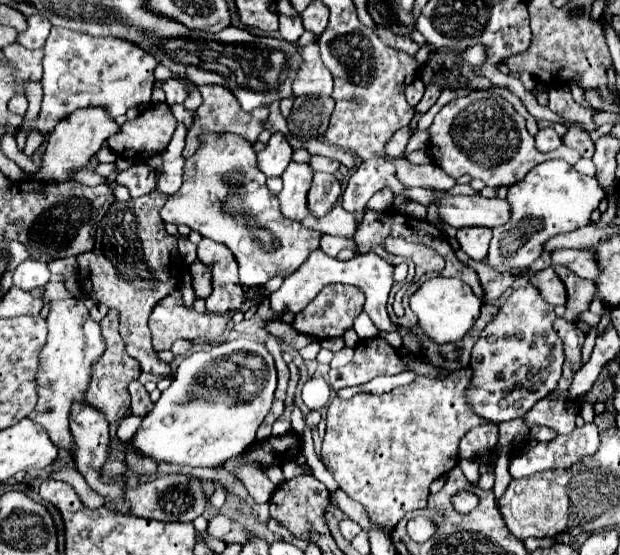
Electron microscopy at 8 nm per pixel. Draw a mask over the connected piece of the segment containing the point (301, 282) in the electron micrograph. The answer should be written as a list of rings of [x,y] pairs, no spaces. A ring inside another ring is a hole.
[[[321,248],[313,250],[307,258],[307,262],[303,262],[303,266],[293,272],[291,276],[287,276],[281,284],[281,288],[277,292],[271,294],[271,308],[275,310],[275,314],[279,316],[283,310],[301,310],[305,308],[317,294],[323,286],[327,284],[335,284],[335,282],[341,282],[341,284],[353,284],[357,288],[363,290],[365,294],[365,306],[363,310],[367,312],[367,316],[373,320],[373,324],[379,328],[379,330],[397,330],[401,336],[403,336],[403,344],[409,352],[417,354],[421,350],[419,346],[419,338],[415,334],[411,334],[411,330],[407,328],[399,328],[395,326],[389,316],[387,316],[387,296],[389,296],[389,290],[393,286],[393,266],[387,264],[385,260],[381,260],[377,254],[373,252],[368,252],[367,254],[359,254],[347,262],[341,262],[337,258],[331,258],[327,256]]]

